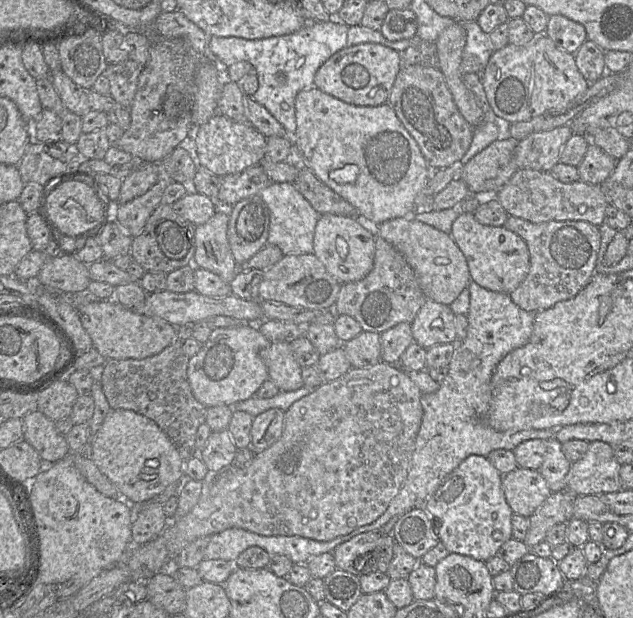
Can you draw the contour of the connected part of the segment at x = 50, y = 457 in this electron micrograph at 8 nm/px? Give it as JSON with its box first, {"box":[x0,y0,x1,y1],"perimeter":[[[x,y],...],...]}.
{"box":[23,410,69,464],"perimeter":[[[39,410],[27,413],[23,418],[23,439],[28,442],[46,464],[53,464],[69,453],[66,437],[55,427],[55,421]]]}

